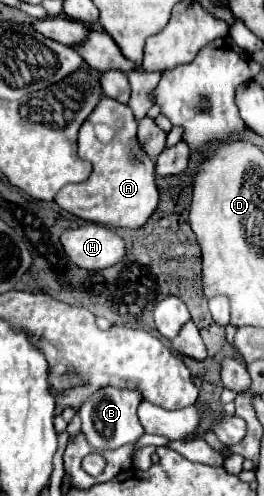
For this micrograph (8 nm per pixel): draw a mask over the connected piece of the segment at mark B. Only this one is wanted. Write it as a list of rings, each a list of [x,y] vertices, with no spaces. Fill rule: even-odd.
[[[106,387],[104,391],[92,395],[92,399],[88,399],[78,413],[86,441],[96,447],[96,451],[114,451],[122,445],[136,443],[144,435],[144,429],[136,417],[136,407],[140,401],[142,399],[136,391],[116,391],[114,387]]]

